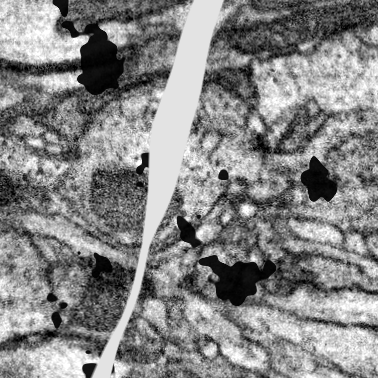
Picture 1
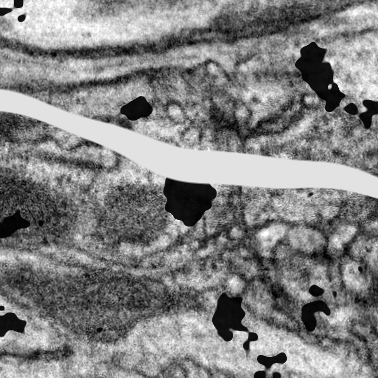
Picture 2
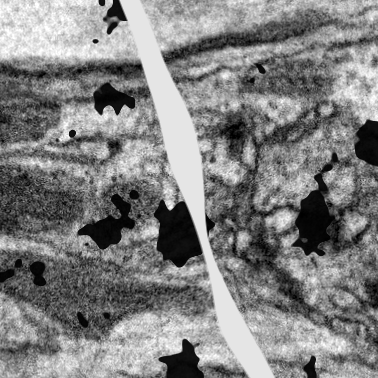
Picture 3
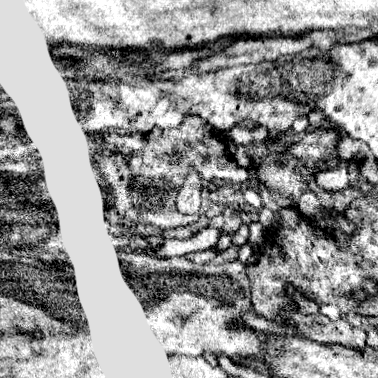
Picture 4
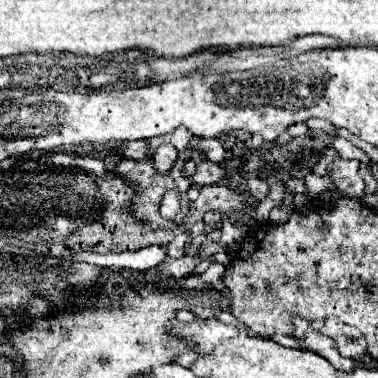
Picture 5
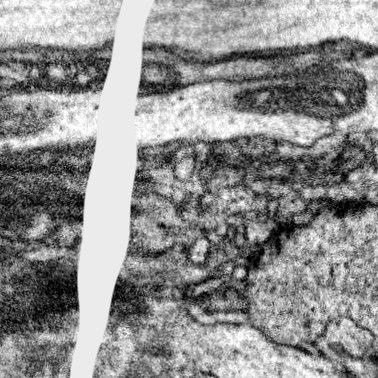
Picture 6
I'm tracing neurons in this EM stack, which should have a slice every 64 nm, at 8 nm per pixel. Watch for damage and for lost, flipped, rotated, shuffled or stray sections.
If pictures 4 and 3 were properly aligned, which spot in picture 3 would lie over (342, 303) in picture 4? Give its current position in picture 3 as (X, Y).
(329, 308)

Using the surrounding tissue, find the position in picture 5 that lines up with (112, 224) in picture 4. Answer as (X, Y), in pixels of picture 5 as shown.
(94, 231)

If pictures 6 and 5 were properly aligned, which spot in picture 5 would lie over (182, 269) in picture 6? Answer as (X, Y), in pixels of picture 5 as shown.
(161, 265)

